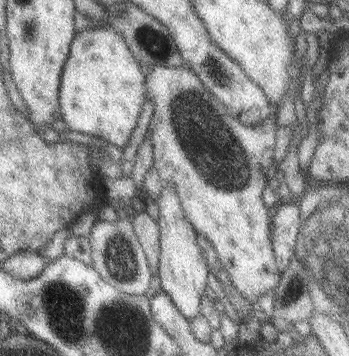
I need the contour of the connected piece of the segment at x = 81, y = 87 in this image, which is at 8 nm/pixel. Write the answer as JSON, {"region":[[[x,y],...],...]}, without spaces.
{"region":[[[94,26],[75,32],[61,69],[57,94],[60,118],[66,128],[104,140],[122,151],[146,101],[141,71],[125,41],[112,28]]]}

